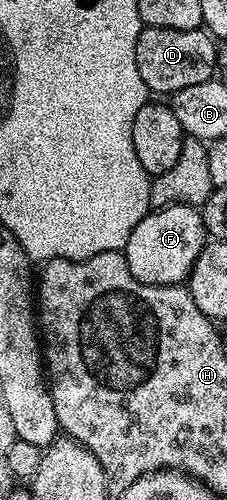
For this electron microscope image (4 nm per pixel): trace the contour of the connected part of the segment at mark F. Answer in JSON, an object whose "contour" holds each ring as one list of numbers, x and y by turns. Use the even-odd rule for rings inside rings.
{"contour":[[179,203,149,210,148,214,142,217,142,221,134,225,134,233,130,233,130,241,126,241,122,253,126,257,130,273,138,281,146,285,174,287,187,280,205,242,206,234,201,212,197,208]]}

